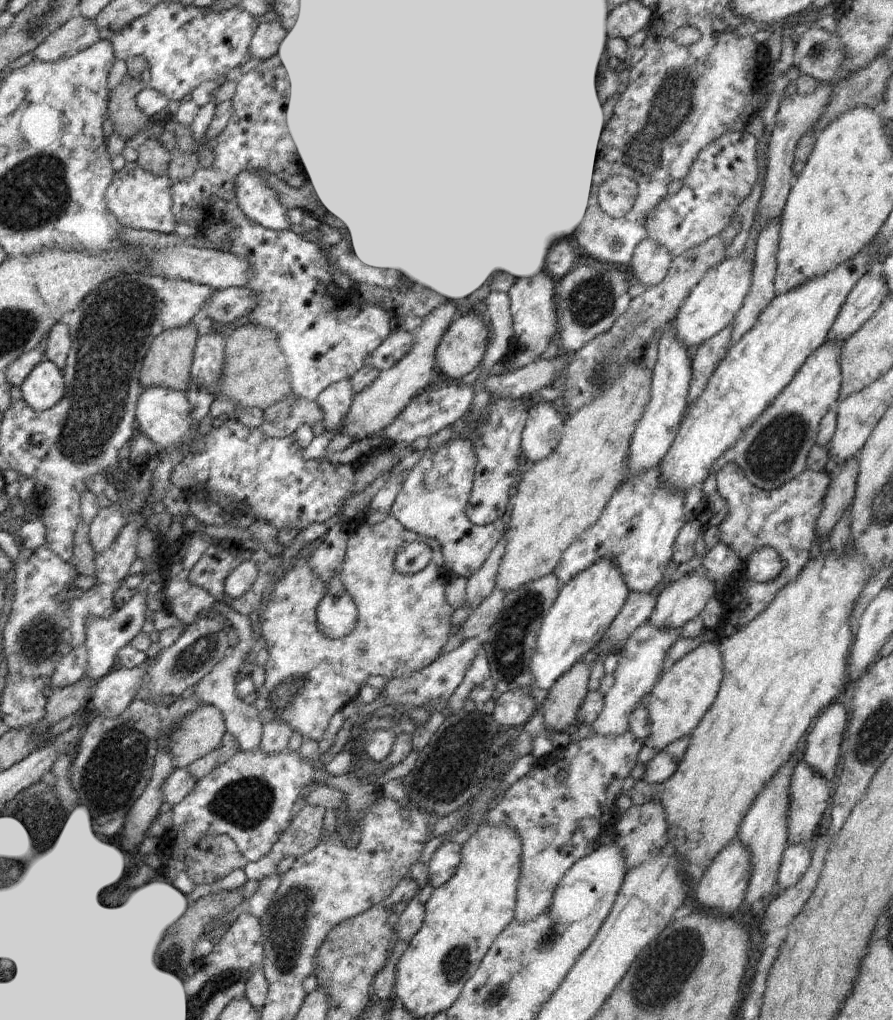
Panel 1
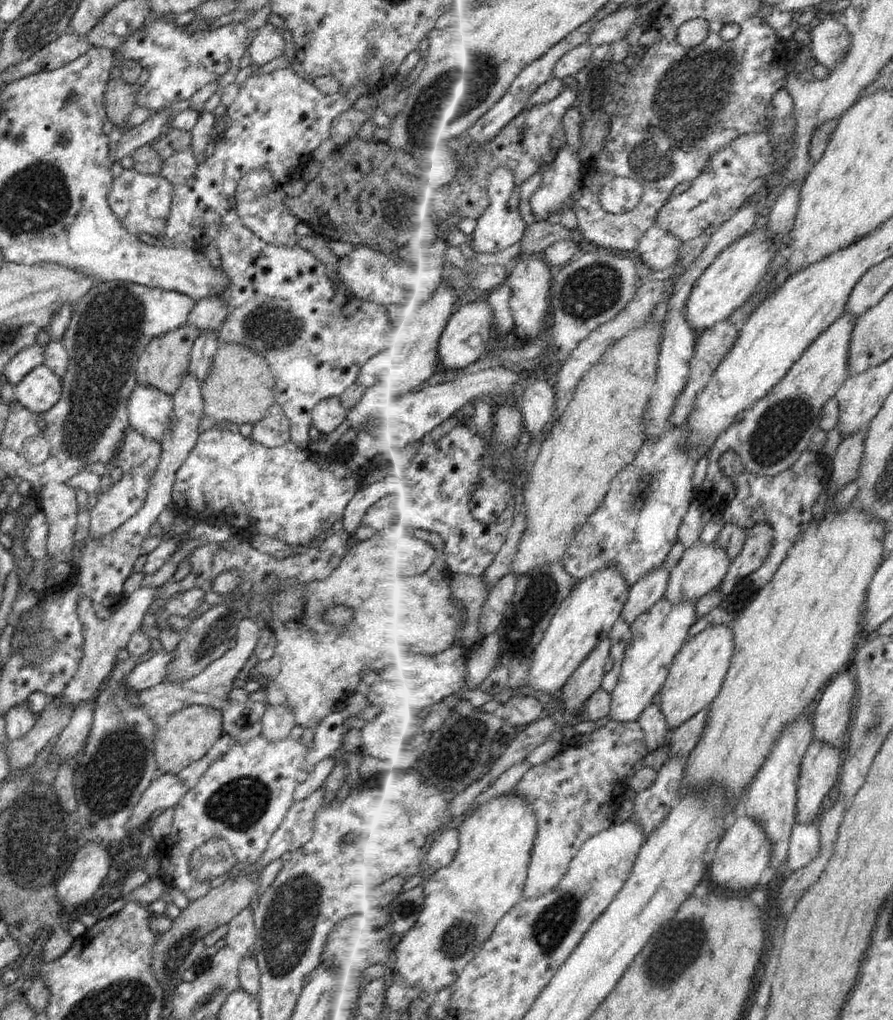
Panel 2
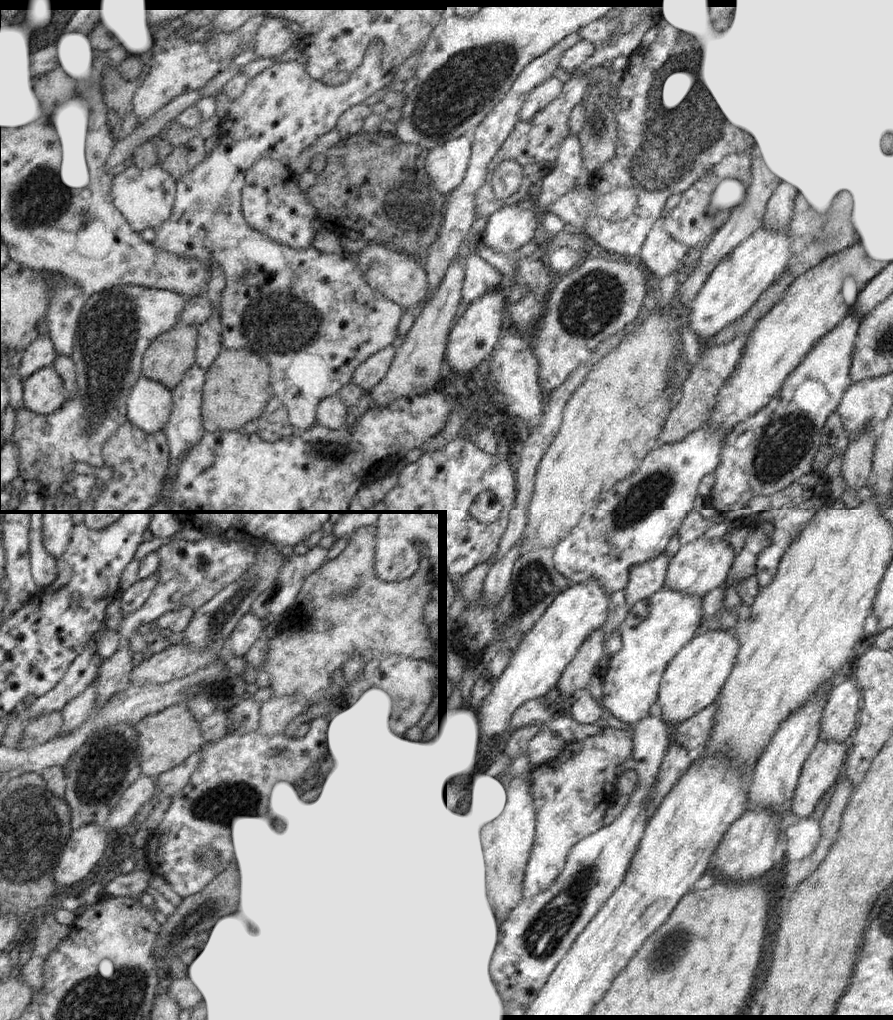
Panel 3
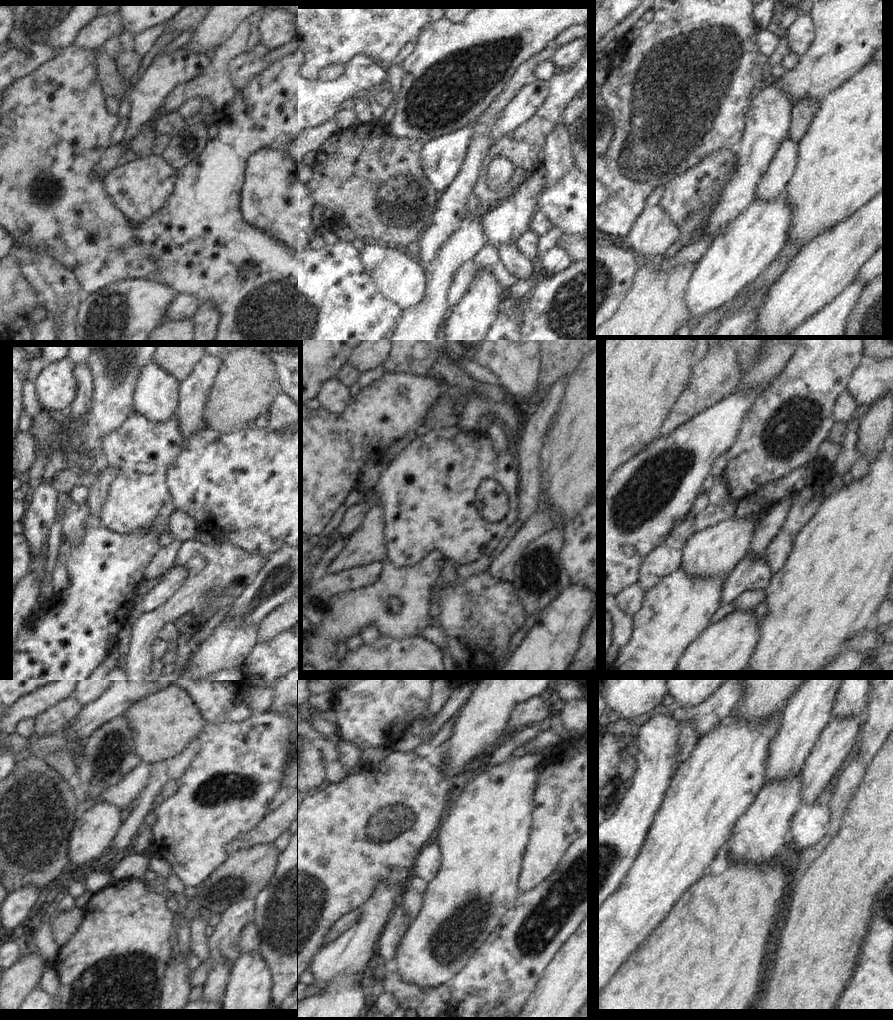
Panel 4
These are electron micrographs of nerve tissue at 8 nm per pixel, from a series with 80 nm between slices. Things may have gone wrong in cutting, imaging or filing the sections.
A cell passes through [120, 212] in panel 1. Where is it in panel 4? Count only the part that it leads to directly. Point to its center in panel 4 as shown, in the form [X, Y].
[139, 189]

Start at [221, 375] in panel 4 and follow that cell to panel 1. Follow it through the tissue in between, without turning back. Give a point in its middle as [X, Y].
[256, 375]

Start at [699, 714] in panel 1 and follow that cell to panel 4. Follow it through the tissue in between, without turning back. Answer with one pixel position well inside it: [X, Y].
[716, 659]

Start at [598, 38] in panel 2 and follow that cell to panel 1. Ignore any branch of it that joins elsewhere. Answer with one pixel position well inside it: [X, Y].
[631, 17]

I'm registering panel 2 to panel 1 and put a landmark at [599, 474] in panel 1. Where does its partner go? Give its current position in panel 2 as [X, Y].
[603, 462]

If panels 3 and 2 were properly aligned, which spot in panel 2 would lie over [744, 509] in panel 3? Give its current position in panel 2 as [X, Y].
[744, 487]

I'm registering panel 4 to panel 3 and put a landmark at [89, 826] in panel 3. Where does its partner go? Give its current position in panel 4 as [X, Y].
[96, 812]

